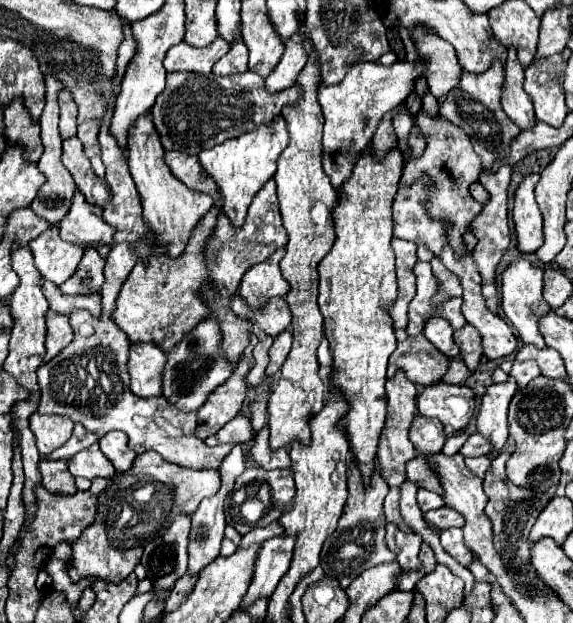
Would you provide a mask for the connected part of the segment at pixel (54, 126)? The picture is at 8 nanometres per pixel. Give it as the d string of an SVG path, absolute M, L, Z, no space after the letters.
M48 74L46 78L46 108L40 116L40 136L42 136L42 144L44 144L44 154L38 162L38 170L46 176L46 184L38 190L38 196L32 200L32 210L36 214L40 214L42 218L46 218L50 224L56 224L60 222L60 218L68 212L68 202L76 190L76 184L70 176L70 172L64 168L60 156L62 156L62 138L58 134L58 100L56 100L56 94L58 90L62 90L64 86L60 86L60 82L54 80L52 74Z

